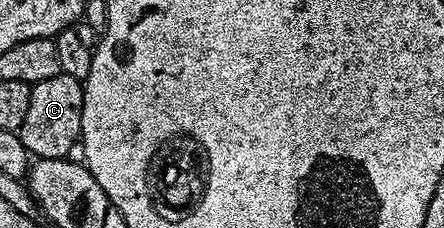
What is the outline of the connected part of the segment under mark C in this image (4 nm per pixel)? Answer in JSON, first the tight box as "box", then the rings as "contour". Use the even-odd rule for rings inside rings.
{"box":[18,72,83,159],"contour":[[[62,72],[54,79],[46,79],[32,86],[30,107],[26,110],[26,119],[18,132],[33,158],[58,159],[68,156],[70,147],[77,145],[80,140],[83,102],[82,82]]]}

